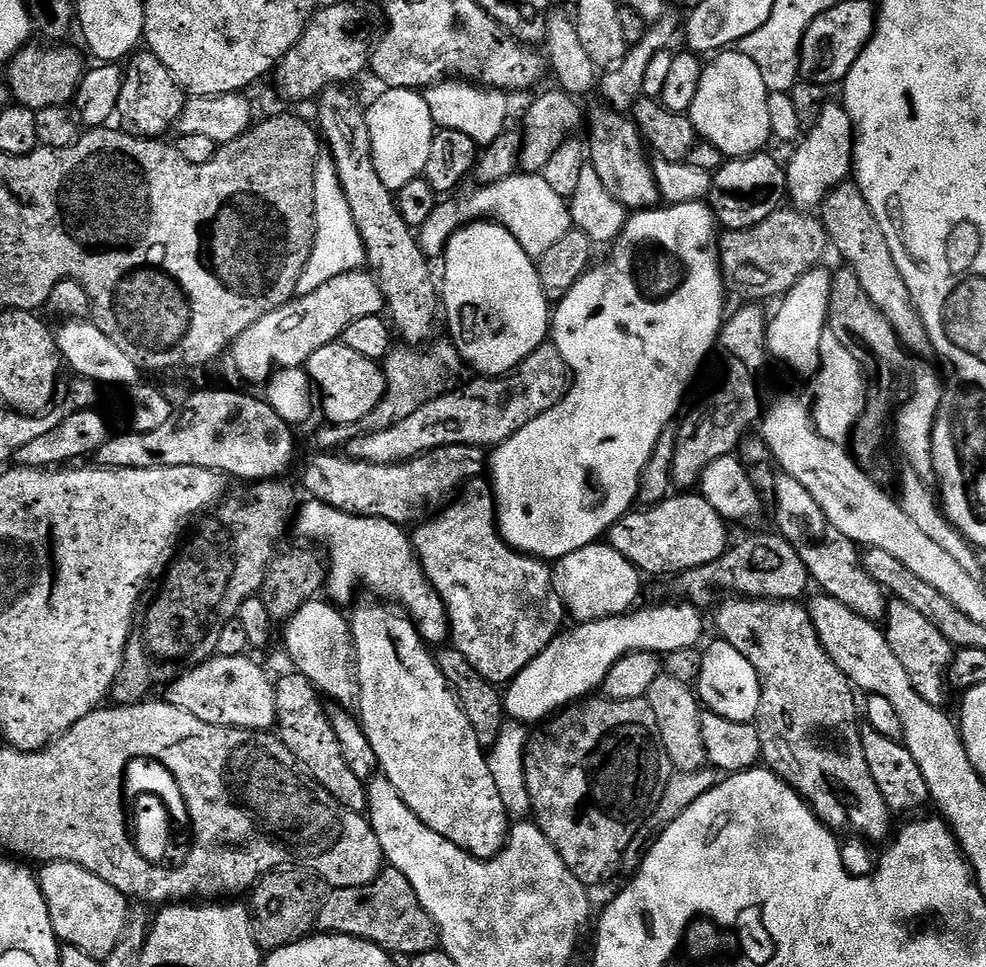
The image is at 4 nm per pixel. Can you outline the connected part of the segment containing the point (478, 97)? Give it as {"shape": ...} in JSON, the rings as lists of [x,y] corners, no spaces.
{"shape":[[[452,78],[433,84],[424,90],[422,95],[430,107],[431,120],[435,127],[458,130],[475,141],[479,147],[487,147],[490,142],[494,142],[498,134],[505,131],[510,102],[507,98],[509,95],[501,89]]]}

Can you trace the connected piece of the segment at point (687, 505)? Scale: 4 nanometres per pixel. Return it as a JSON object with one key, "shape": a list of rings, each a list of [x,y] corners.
{"shape":[[[672,494],[661,504],[628,512],[608,531],[606,540],[641,573],[672,578],[722,558],[730,547],[727,527],[724,517],[702,494]]]}

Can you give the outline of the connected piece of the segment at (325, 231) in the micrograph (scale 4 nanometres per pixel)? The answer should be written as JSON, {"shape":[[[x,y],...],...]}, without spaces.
{"shape":[[[328,154],[321,155],[316,161],[314,210],[316,211],[314,250],[310,254],[310,262],[302,278],[298,278],[296,296],[314,294],[314,290],[330,282],[330,278],[338,278],[338,274],[361,271],[366,264],[364,239],[350,210],[350,202],[346,200],[346,194],[340,185],[340,174],[336,169],[336,163]]]}

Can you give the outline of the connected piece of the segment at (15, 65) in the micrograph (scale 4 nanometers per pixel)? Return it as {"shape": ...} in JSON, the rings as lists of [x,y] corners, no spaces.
{"shape":[[[29,42],[12,57],[6,73],[11,99],[33,110],[71,105],[86,71],[85,53],[76,48],[64,48],[68,46],[44,47],[48,48],[39,48],[36,42]]]}

